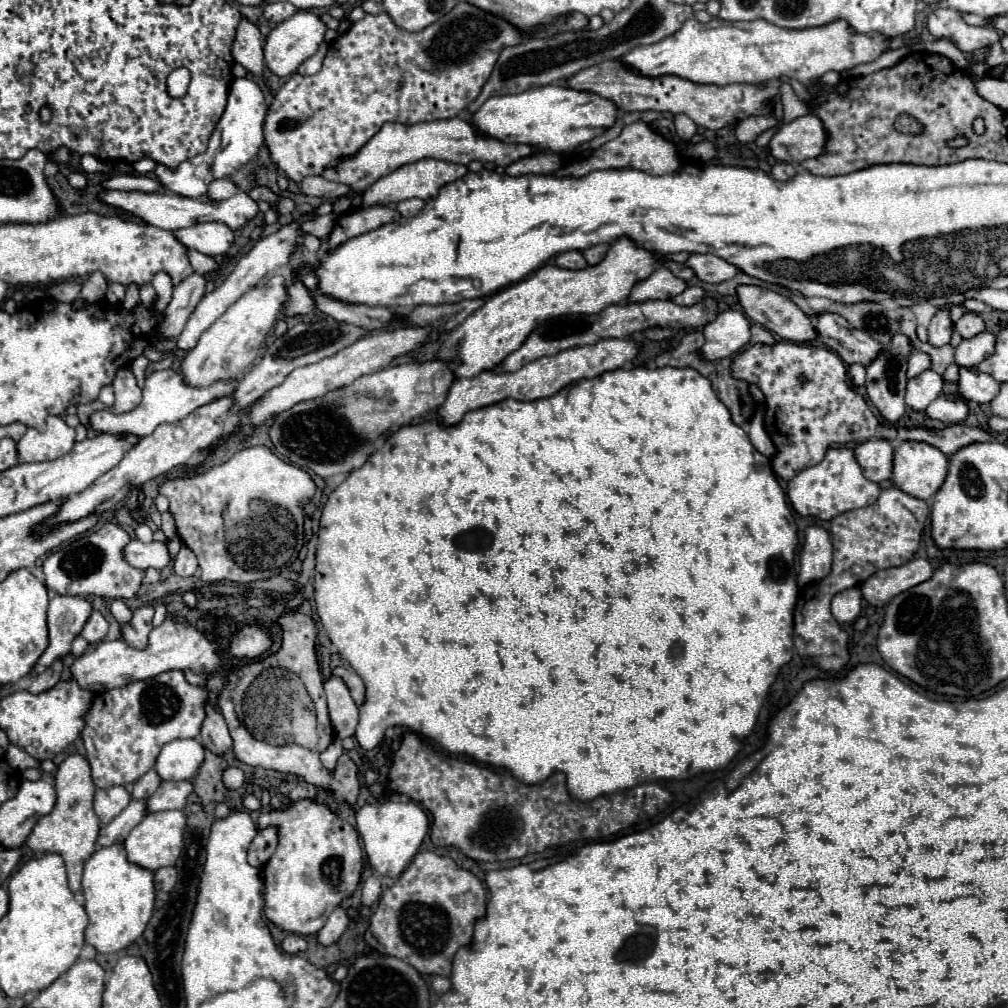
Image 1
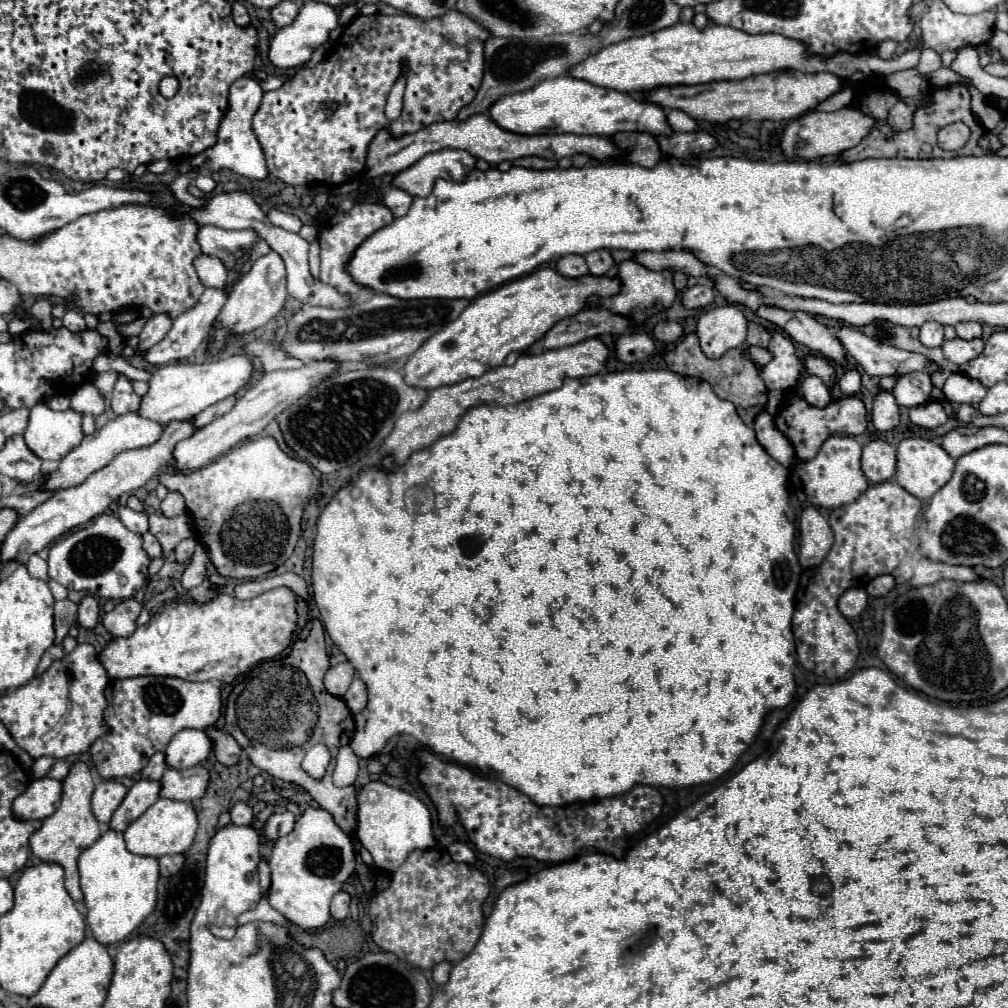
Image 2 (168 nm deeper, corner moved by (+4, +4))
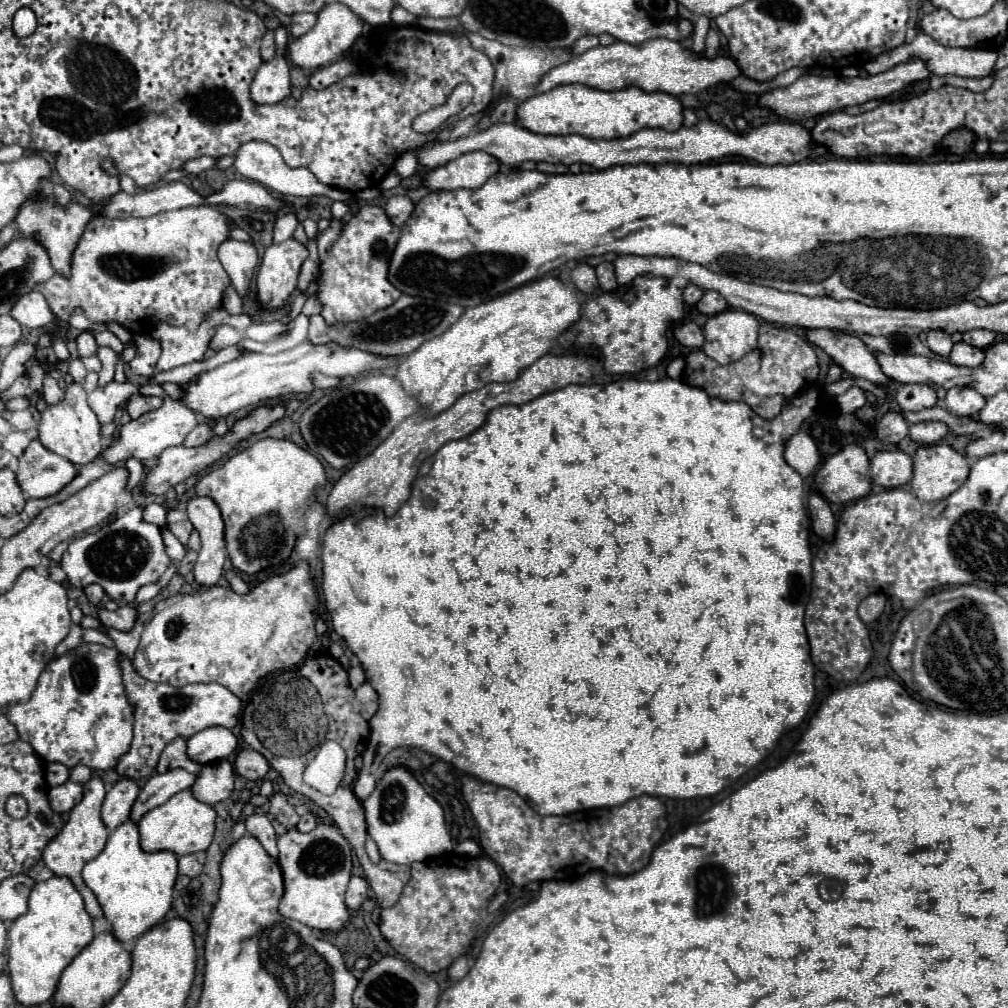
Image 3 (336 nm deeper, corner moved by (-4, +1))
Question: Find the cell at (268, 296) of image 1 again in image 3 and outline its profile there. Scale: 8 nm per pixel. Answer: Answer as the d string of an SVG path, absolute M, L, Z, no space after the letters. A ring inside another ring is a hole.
M294 237L282 243L272 243L266 249L256 277L258 299L266 309L278 309L286 305L296 289L296 279L306 257L306 245Z

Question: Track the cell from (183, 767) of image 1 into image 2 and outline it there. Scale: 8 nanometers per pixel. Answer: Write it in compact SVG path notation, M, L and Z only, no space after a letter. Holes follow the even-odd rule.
M182 730L168 742L164 756L168 768L186 770L204 762L210 750L212 742L204 734L204 730Z

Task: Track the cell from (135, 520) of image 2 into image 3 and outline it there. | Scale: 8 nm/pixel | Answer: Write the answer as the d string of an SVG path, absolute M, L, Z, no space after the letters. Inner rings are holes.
M152 501L144 507L144 519L150 523L156 523L158 527L164 527L166 525L166 509L160 503Z

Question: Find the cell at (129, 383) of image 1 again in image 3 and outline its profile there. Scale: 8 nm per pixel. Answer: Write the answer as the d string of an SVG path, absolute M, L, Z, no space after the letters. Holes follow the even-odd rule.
M132 395L132 397L128 399L128 407L126 407L126 411L128 411L128 415L130 415L132 419L138 419L140 415L144 415L144 413L148 413L148 411L158 409L160 405L162 405L162 399L160 399L160 397Z

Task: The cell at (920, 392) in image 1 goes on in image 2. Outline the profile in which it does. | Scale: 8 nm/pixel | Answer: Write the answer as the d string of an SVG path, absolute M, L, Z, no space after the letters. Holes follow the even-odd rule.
M926 372L904 374L892 388L892 394L898 400L898 404L906 408L914 408L928 402L930 392L932 392L932 380Z

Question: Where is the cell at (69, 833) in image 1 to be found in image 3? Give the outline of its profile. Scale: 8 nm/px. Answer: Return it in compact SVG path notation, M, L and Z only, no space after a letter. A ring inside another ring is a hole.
M92 777L86 785L84 785L84 799L72 809L70 813L70 819L66 821L64 829L60 831L60 835L56 835L46 851L44 851L44 863L46 867L54 873L54 875L64 875L68 877L74 887L80 891L80 895L84 897L84 903L86 903L86 911L92 915L92 917L102 917L102 909L98 905L98 899L96 895L86 887L86 883L82 881L82 867L94 859L106 845L106 839L108 839L108 829L104 827L102 823L102 817L100 817L100 807L102 807L102 801L104 801L104 795L106 795L106 789L104 789L104 783L100 777Z

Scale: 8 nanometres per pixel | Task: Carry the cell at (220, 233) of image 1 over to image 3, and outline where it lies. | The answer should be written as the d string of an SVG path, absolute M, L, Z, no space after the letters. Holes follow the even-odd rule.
M226 239L226 243L222 243L222 247L218 249L218 257L240 297L248 295L250 281L246 281L246 275L254 275L254 269L258 265L256 247L252 243Z

